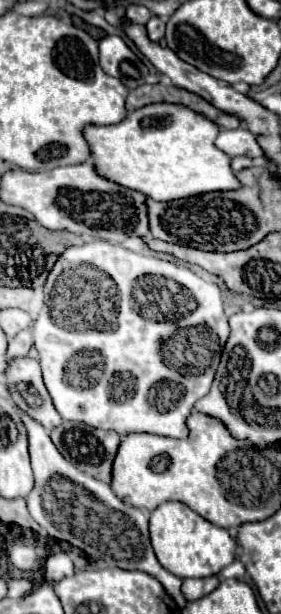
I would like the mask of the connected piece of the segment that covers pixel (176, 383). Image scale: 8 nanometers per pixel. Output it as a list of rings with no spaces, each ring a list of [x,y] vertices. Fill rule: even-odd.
[[[91,242],[91,244],[67,248],[55,262],[55,266],[49,272],[49,278],[45,282],[45,306],[35,322],[33,336],[35,336],[35,348],[39,354],[45,386],[51,394],[53,406],[65,420],[85,422],[87,426],[103,428],[103,430],[115,430],[121,436],[133,434],[133,432],[149,432],[149,434],[157,434],[157,436],[187,438],[189,428],[187,428],[185,420],[189,418],[195,402],[209,392],[209,386],[211,386],[217,366],[219,366],[223,346],[229,338],[229,322],[223,312],[223,300],[221,300],[219,286],[203,280],[193,270],[189,270],[185,264],[175,262],[175,260],[161,260],[161,258],[137,254],[137,252],[131,252],[119,244]]]

